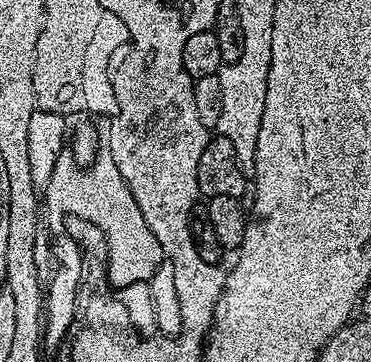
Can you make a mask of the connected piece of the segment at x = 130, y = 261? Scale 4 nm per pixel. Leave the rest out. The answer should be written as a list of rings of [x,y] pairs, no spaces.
[[[112,159],[101,161],[93,169],[86,171],[81,167],[81,181],[85,186],[100,189],[102,208],[96,213],[89,211],[87,216],[98,217],[103,223],[103,234],[110,236],[111,247],[106,251],[107,262],[105,273],[116,282],[119,289],[127,289],[132,285],[142,285],[155,279],[157,269],[163,264],[163,250],[153,237],[149,225],[145,225],[145,217],[141,217],[141,209],[137,209],[137,201],[133,193],[129,193],[129,185],[117,173],[117,165]]]

